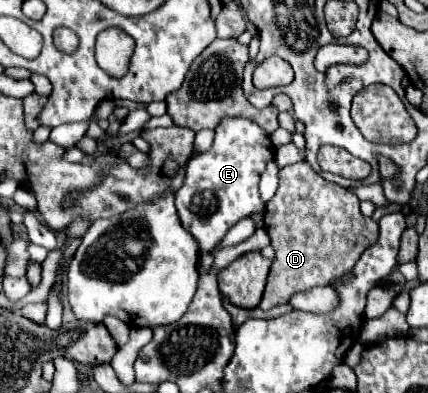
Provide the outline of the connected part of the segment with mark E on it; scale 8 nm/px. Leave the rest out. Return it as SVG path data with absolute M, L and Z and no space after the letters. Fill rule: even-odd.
M223 118L215 130L211 150L189 160L183 186L175 194L175 208L181 224L197 238L199 254L213 252L235 222L265 210L259 194L259 176L271 158L273 144L255 122L247 118Z

